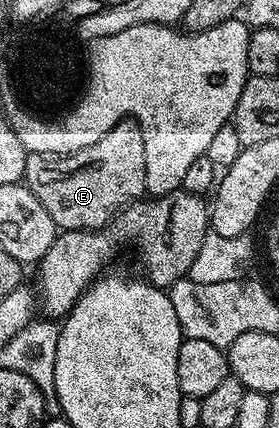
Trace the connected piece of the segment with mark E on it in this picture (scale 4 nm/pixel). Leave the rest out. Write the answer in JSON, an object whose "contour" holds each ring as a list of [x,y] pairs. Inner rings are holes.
{"contour":[[[129,118],[120,120],[94,146],[86,146],[74,154],[51,156],[28,153],[24,180],[38,202],[46,206],[46,214],[65,232],[99,230],[125,206],[141,199],[148,188],[146,174],[146,142],[139,124]]]}

